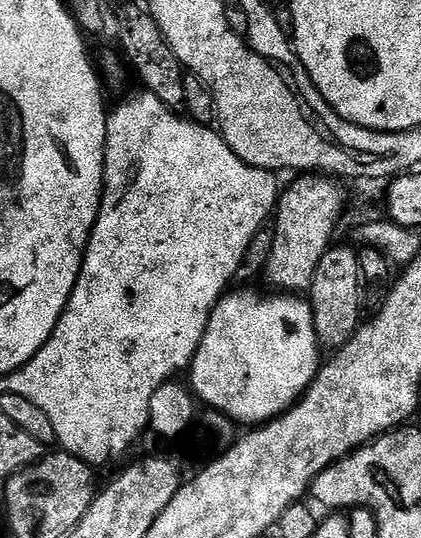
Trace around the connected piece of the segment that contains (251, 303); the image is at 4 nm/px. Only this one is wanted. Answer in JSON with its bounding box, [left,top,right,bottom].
[189,288,321,426]

